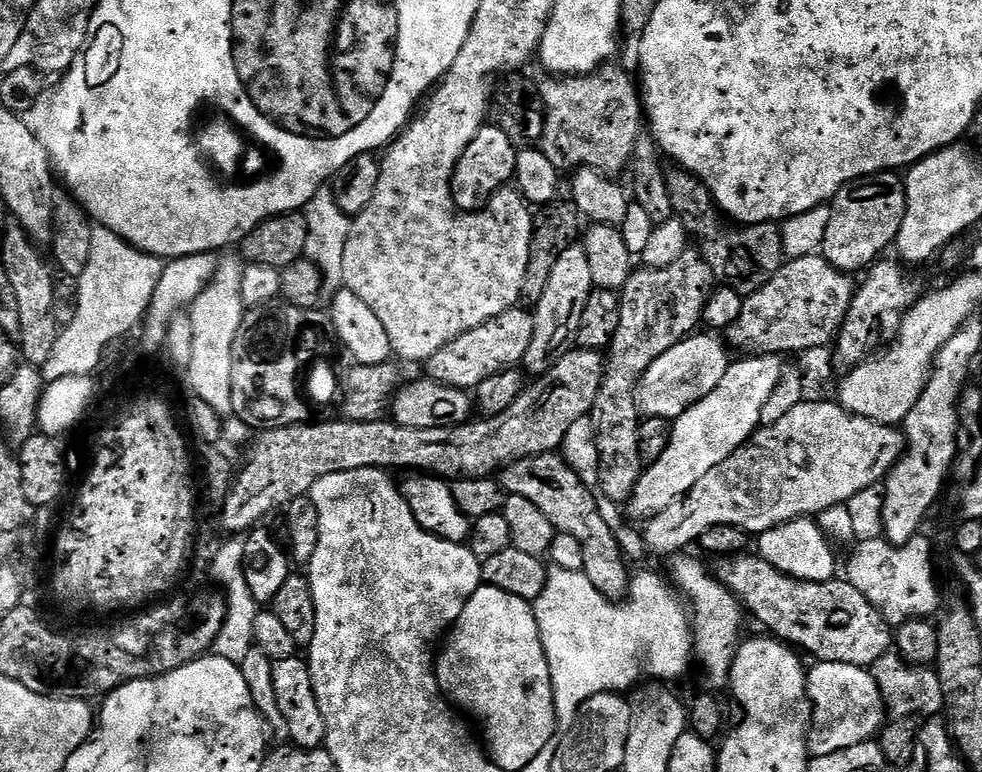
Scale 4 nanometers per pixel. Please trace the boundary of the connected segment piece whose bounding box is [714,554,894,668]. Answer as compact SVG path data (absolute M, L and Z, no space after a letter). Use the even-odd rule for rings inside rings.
M758 554L748 555L721 559L714 575L736 595L751 619L753 616L762 627L769 628L775 639L797 649L805 648L816 662L842 662L870 668L878 658L889 655L894 646L893 627L853 581L851 584L848 580L833 578L826 582L806 582L782 574Z

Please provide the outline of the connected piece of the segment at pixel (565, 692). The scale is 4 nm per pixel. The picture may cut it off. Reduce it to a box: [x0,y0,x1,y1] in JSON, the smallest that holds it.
[534,567,693,730]

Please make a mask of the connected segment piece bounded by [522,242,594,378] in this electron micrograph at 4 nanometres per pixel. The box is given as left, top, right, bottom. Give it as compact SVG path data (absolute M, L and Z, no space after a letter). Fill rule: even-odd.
M583 243L571 244L562 255L558 257L558 263L546 282L546 290L542 290L542 298L534 306L532 317L534 318L534 338L530 338L530 350L526 350L522 361L522 368L529 377L535 378L543 372L551 370L553 364L557 364L567 352L572 351L576 344L578 334L578 322L582 322L582 310L586 310L586 298L590 298L594 287L594 277L590 272L590 258L584 249Z

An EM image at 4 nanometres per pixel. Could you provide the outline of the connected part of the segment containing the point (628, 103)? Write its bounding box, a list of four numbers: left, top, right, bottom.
[539,62,642,177]

